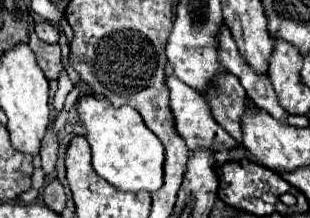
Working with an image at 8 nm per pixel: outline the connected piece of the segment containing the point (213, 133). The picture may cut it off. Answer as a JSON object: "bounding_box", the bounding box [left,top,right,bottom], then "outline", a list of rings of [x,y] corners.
{"bounding_box":[167,75,237,151],"outline":[[[175,75],[167,77],[167,85],[171,91],[169,105],[177,121],[177,131],[191,151],[201,147],[213,147],[219,151],[237,145],[237,141],[217,125],[207,101],[193,87],[185,85]]]}

